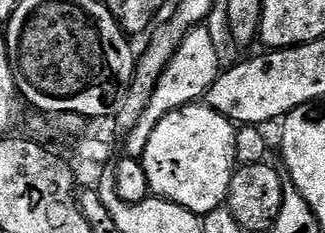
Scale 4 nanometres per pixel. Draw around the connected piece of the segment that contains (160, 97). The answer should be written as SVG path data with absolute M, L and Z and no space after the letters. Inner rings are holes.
M198 26L185 36L183 43L177 48L171 62L165 67L163 74L157 80L156 88L152 92L151 102L144 108L139 122L126 135L124 155L130 160L138 160L146 152L147 142L150 141L151 131L158 123L186 104L200 101L209 91L221 73L219 66L219 46L211 38L207 26Z

